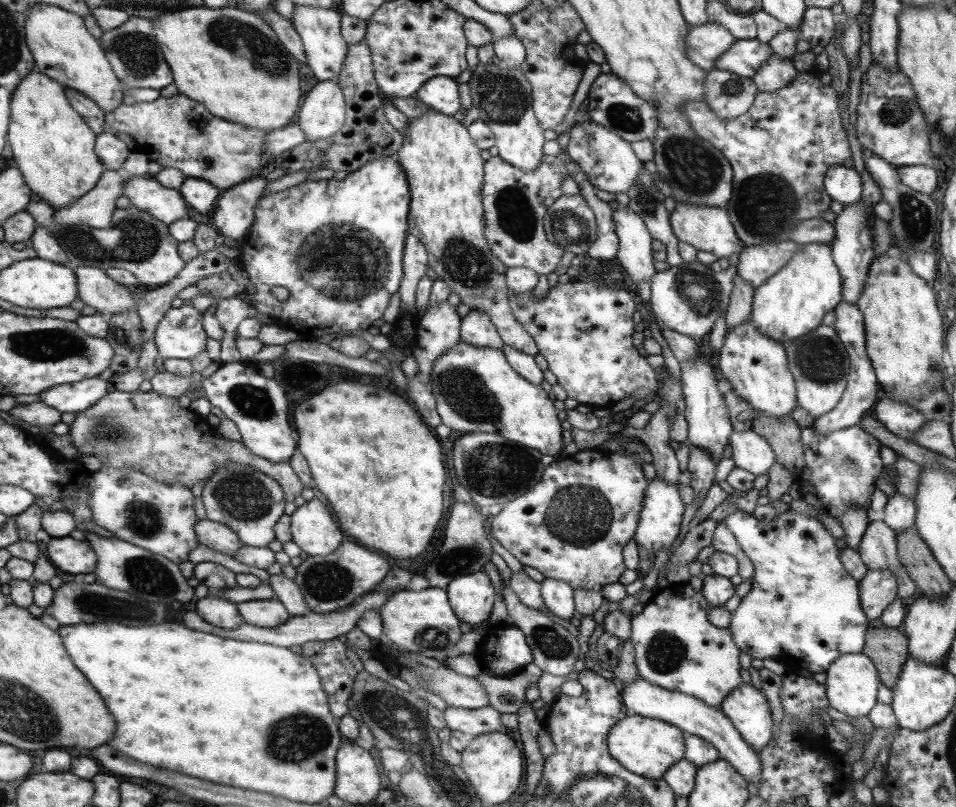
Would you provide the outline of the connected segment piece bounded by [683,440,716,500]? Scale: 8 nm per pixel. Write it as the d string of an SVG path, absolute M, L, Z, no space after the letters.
M687 440L683 444L690 447L687 470L691 473L692 481L689 486L694 492L694 500L702 500L715 484L716 464L708 452L692 446Z

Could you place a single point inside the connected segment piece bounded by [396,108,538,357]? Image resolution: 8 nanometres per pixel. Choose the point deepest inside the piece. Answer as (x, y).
(444, 169)

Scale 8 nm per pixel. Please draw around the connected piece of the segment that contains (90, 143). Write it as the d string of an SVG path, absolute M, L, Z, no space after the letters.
M32 71L16 89L9 134L13 158L34 193L54 209L73 206L92 192L107 172L97 152L98 136L84 115L72 105L67 87L44 71Z

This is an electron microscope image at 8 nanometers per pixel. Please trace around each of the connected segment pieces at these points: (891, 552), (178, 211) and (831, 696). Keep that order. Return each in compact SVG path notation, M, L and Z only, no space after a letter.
M870 521L866 532L858 544L858 552L868 570L888 569L898 577L898 594L900 599L910 598L916 592L915 581L899 562L896 532L884 521Z
M154 176L129 178L124 195L130 199L131 206L146 211L168 226L172 222L180 221L180 218L185 218L184 214L188 212L188 206L184 204L180 191L165 187Z
M862 653L844 654L836 658L834 664L826 670L828 676L825 686L827 687L827 698L829 705L840 713L850 718L861 718L867 716L868 712L875 709L876 692L881 680L878 680L879 670L868 655Z

